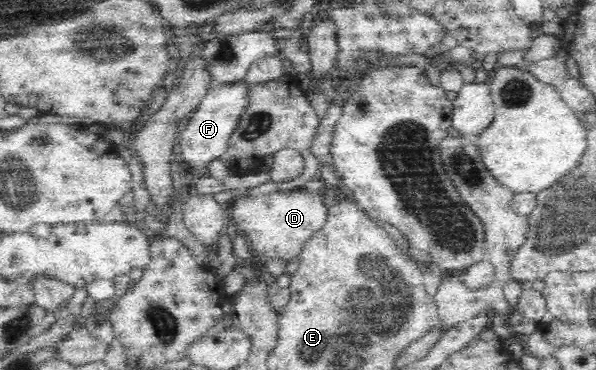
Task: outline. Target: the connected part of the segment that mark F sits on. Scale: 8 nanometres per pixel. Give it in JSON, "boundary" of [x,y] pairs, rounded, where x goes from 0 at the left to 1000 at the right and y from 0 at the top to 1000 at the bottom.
{"boundary":[[[399,219],[399,224],[379,224],[356,241],[339,265],[324,311],[307,335],[299,365],[302,405],[297,422],[302,438],[329,476],[347,470],[361,430],[367,430],[374,414],[379,414],[384,370],[414,281],[414,262],[411,262],[414,235],[416,224],[411,219]]]}

